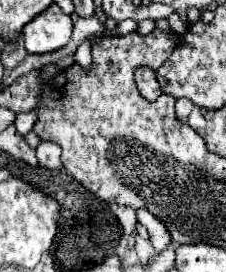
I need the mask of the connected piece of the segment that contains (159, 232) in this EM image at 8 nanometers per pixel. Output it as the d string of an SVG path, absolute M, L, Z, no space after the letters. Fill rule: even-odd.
M140 209L140 211L138 211L138 223L142 223L142 225L148 229L150 241L152 241L156 253L168 249L168 245L172 243L172 239L170 239L170 235L168 235L168 229L160 223L160 219L156 219L148 209Z

